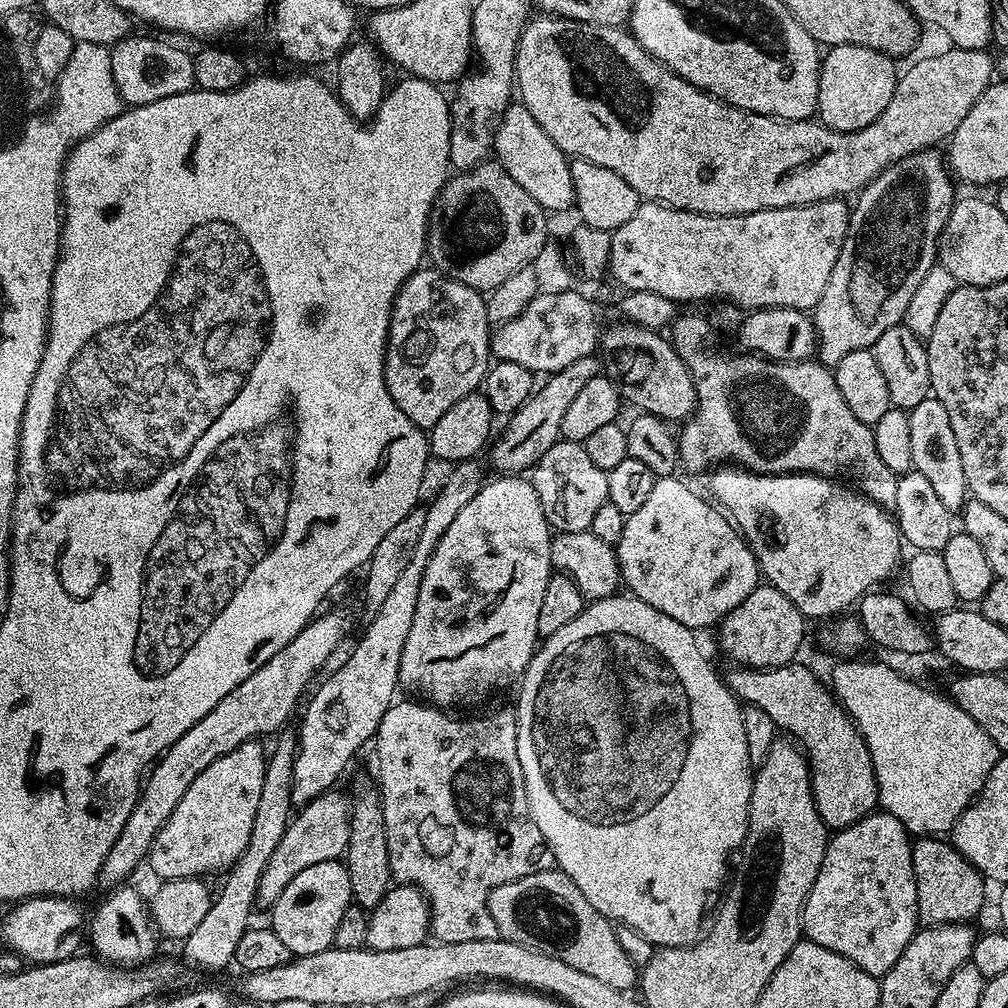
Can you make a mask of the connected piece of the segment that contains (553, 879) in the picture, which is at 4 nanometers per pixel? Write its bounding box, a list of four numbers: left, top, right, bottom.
[488,872,637,992]

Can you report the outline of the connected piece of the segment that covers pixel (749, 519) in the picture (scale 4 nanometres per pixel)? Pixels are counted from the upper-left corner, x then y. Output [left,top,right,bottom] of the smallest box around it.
[708,464,902,618]

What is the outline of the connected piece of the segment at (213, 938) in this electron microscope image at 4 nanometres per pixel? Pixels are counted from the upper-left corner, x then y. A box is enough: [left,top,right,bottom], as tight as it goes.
[182,730,297,972]

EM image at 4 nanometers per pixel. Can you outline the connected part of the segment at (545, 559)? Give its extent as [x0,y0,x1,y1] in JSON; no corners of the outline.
[399,474,554,710]

